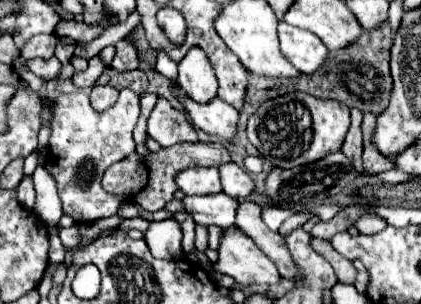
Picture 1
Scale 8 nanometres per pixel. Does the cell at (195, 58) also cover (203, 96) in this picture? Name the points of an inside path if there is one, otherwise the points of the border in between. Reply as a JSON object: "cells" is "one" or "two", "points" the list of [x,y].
{"cells":"one","points":[[196,77]]}

